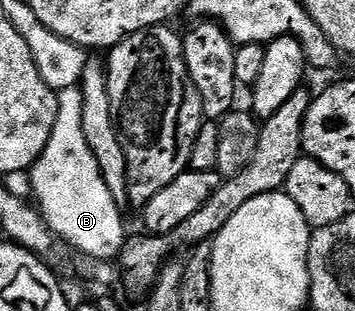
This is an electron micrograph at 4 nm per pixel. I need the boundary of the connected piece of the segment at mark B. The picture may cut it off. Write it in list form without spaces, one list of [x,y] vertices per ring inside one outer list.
[[[79,87],[58,90],[53,131],[45,151],[41,151],[35,162],[39,164],[39,173],[29,173],[29,183],[43,220],[55,236],[64,246],[71,248],[72,245],[77,252],[84,253],[84,258],[97,261],[118,258],[125,244],[123,213],[111,197],[105,179],[95,181],[95,173],[47,173],[47,169],[71,169],[71,165],[75,165],[75,169],[79,169],[79,165],[91,165],[91,169],[98,167],[82,131],[82,91]]]

